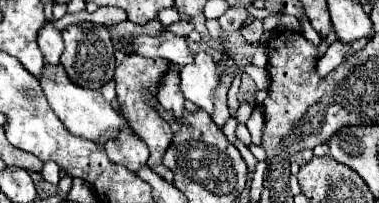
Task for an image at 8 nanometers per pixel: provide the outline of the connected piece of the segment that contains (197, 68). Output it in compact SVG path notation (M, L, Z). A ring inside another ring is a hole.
M195 53L195 61L191 65L181 67L179 71L179 87L185 99L193 101L197 107L205 109L209 115L213 113L213 97L211 93L219 85L219 75L215 73L215 61L209 53Z

